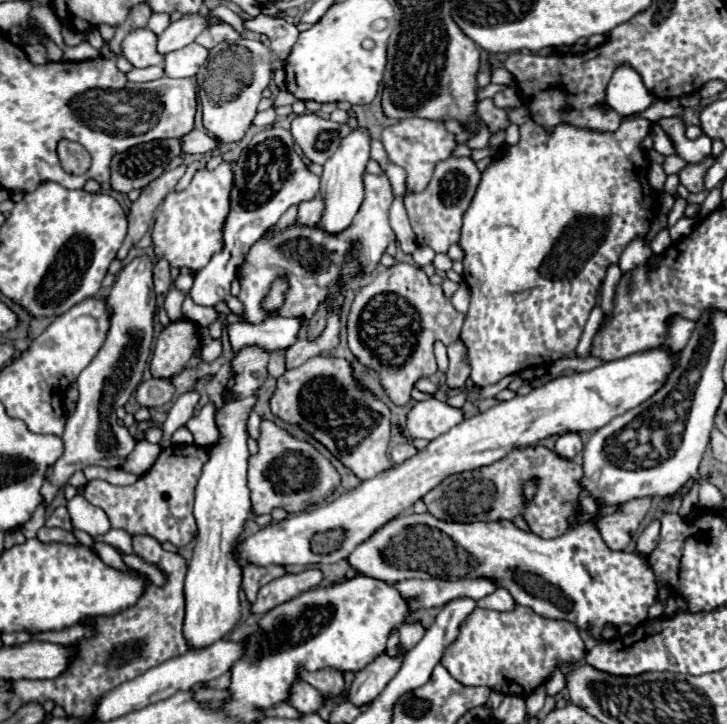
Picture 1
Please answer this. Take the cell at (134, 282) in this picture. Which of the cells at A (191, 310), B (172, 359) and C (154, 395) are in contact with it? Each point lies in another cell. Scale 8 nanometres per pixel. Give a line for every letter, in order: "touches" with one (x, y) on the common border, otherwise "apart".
A: apart
B: touches (150, 357)
C: touches (137, 387)

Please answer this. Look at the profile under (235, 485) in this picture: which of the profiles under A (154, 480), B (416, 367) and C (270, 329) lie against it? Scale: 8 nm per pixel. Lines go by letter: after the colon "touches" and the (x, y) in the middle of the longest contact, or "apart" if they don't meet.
A: touches (194, 494)
B: apart
C: touches (252, 345)

